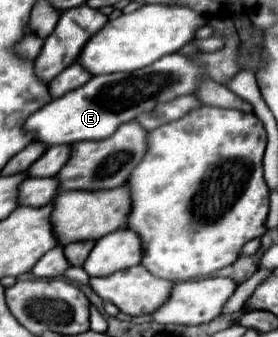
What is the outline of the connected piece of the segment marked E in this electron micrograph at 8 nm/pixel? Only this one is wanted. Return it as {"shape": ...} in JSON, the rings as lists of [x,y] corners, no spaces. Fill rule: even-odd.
{"shape":[[[178,53],[166,55],[156,63],[132,73],[96,75],[86,85],[68,91],[66,95],[32,113],[24,121],[24,131],[32,135],[32,141],[44,143],[46,147],[106,139],[116,131],[120,123],[132,121],[138,113],[152,111],[156,103],[164,103],[168,99],[174,99],[176,95],[194,93],[194,89],[198,87],[198,77],[202,75],[204,71],[196,63]]]}

